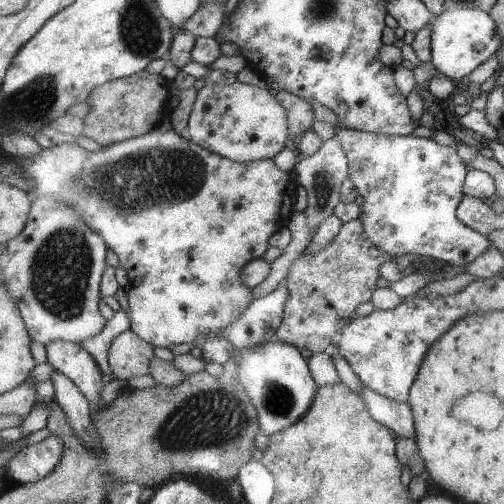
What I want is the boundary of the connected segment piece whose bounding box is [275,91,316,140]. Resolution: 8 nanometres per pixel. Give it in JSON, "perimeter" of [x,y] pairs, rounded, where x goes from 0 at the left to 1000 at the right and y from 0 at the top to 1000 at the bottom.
{"perimeter":[[[552,181],[546,185],[550,198],[571,216],[573,266],[577,274],[591,276],[623,258],[625,226],[621,226],[621,210],[601,192],[585,190],[579,183]]]}

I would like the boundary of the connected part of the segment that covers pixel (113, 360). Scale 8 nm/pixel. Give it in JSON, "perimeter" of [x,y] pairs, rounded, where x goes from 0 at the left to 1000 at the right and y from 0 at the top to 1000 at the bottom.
{"perimeter":[[[264,655],[232,667],[216,694],[216,718],[228,744],[240,754],[264,754],[300,740],[300,714],[308,688],[272,667]]]}

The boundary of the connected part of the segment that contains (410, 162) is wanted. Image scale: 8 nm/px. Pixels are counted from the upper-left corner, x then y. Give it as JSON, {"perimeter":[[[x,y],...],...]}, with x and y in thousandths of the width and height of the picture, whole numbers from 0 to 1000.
{"perimeter":[[[669,250],[669,278],[677,280],[692,315],[692,355],[704,361],[720,393],[712,433],[724,446],[732,476],[780,508],[833,504],[879,516],[887,526],[925,528],[976,490],[968,468],[919,444],[907,429],[909,413],[923,393],[923,355],[933,339],[919,321],[907,290],[867,286],[857,274],[808,270],[764,270],[720,258]]]}

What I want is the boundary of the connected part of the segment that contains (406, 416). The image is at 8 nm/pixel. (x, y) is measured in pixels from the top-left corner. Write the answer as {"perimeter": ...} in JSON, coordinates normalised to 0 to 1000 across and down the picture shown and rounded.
{"perimeter":[[[718,760],[718,766],[720,774],[712,778],[712,786],[724,794],[732,817],[738,817],[738,823],[756,835],[756,841],[764,841],[786,859],[790,869],[823,871],[827,853],[823,853],[815,802],[756,786],[756,782],[740,778],[736,770],[728,770],[724,760]]]}

